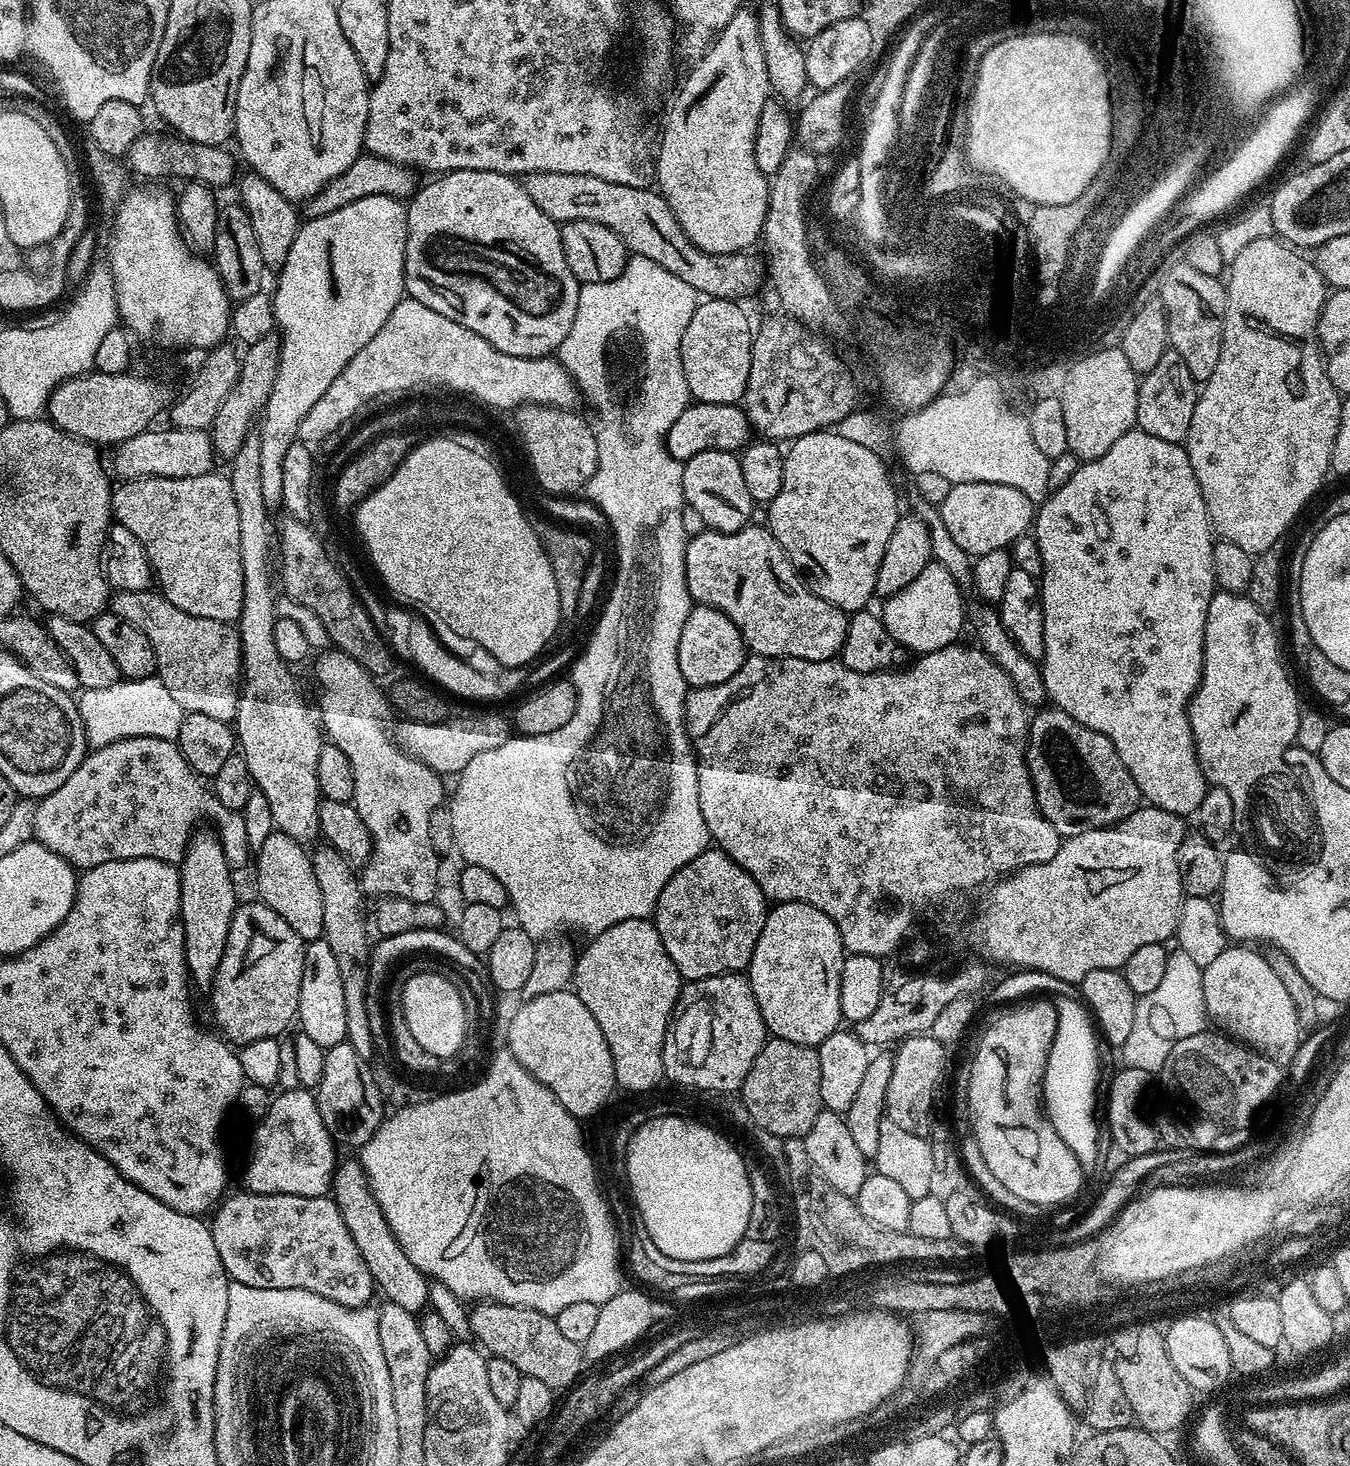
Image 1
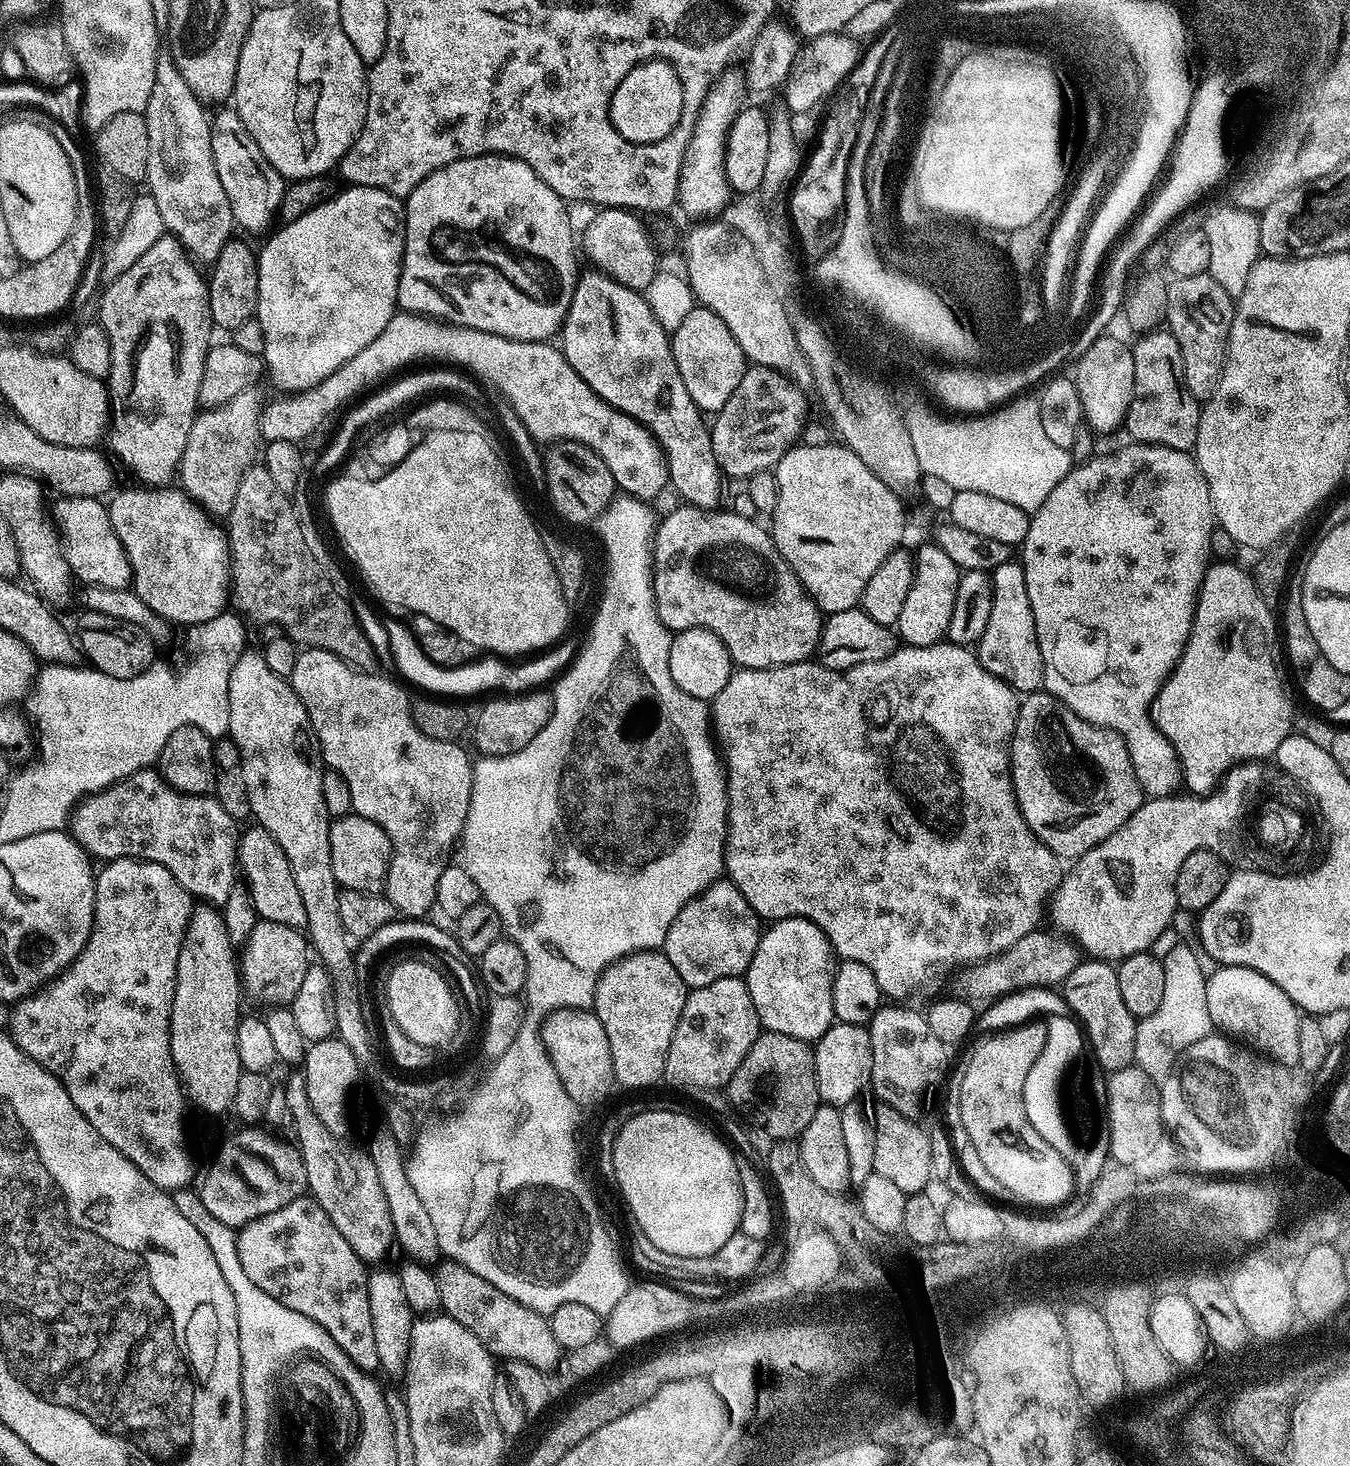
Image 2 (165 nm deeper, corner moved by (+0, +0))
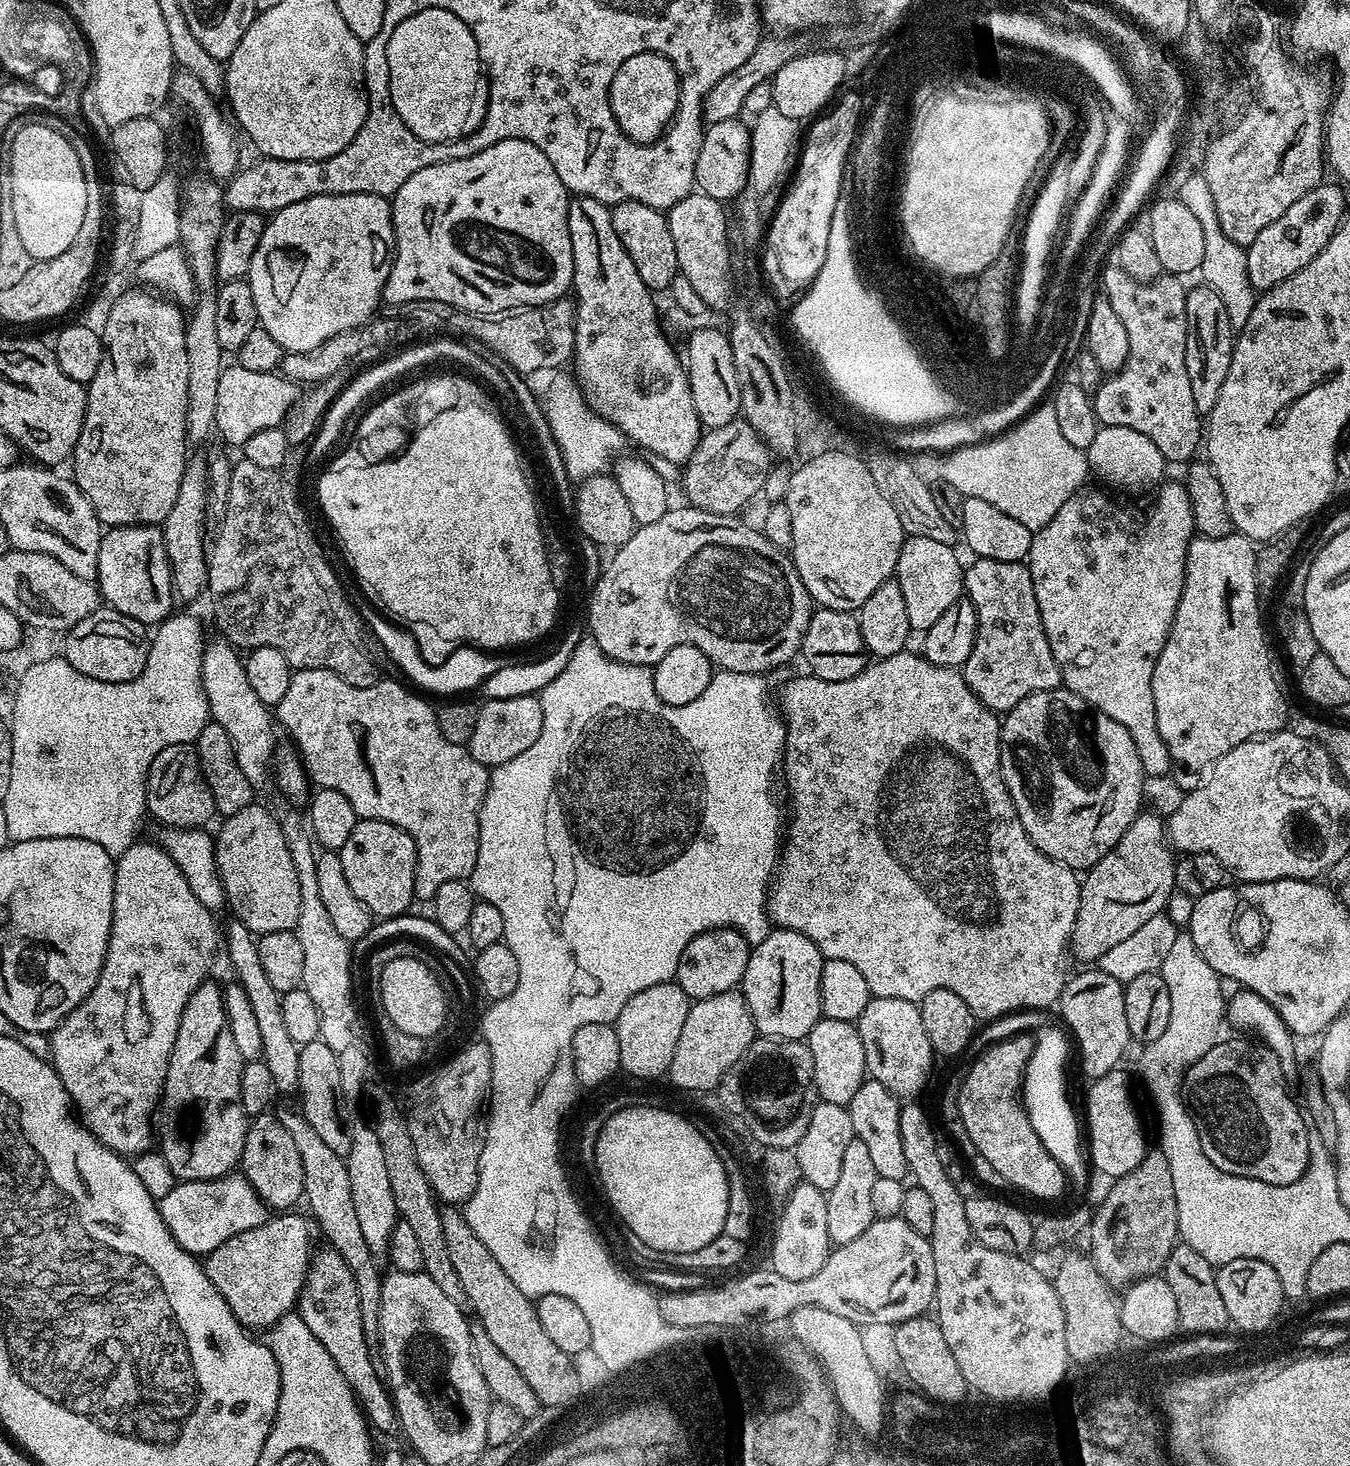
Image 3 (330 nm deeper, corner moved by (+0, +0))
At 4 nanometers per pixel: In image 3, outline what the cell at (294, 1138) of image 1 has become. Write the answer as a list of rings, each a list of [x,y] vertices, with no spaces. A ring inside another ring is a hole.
[[[243,1174],[219,1176],[213,1180],[181,1180],[169,1192],[163,1193],[159,1197],[158,1207],[168,1233],[196,1258],[207,1257],[208,1253],[214,1251],[218,1246],[222,1246],[222,1242],[242,1234],[246,1230],[254,1230],[270,1216],[264,1201],[252,1189]]]

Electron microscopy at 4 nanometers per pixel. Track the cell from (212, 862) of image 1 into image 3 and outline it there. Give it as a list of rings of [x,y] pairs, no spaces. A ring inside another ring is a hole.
[[[202,982],[190,994],[186,1006],[182,1010],[182,1018],[178,1022],[178,1034],[174,1038],[174,1050],[170,1054],[170,1062],[164,1079],[164,1095],[162,1097],[162,1112],[164,1108],[164,1129],[158,1132],[158,1152],[170,1166],[173,1176],[177,1181],[181,1180],[213,1180],[219,1176],[227,1176],[240,1163],[240,1155],[244,1149],[244,1129],[246,1117],[242,1110],[242,1098],[240,1097],[240,1075],[246,1061],[238,1054],[238,1046],[234,1046],[234,1038],[230,1035],[230,1026],[226,1022],[226,1010],[224,1009],[224,989],[218,983],[208,984]]]

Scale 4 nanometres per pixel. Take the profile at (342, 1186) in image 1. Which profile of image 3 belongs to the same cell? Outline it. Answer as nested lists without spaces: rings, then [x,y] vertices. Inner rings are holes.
[[[229,919],[228,924],[228,960],[236,971],[235,983],[246,990],[246,998],[250,998],[250,1007],[258,1022],[262,1033],[262,1059],[266,1066],[270,1066],[270,1074],[274,1074],[277,1093],[295,1093],[300,1087],[298,1082],[298,1058],[300,1057],[301,1045],[290,1038],[282,1019],[282,993],[266,978],[266,970],[262,967],[262,960],[258,958],[257,937],[247,928],[241,920]]]

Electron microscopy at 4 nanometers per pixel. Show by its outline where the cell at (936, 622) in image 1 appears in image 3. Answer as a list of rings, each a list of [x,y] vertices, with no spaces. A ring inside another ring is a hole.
[[[908,536],[904,541],[896,563],[894,578],[902,586],[902,598],[906,598],[906,618],[910,618],[912,632],[927,632],[964,592],[962,563],[956,557],[957,549],[950,544],[934,542],[929,536]]]

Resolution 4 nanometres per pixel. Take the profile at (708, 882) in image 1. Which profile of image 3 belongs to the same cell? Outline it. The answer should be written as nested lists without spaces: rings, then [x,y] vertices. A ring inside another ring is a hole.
[[[712,928],[708,932],[699,932],[678,958],[675,983],[693,1001],[733,991],[744,979],[749,951],[748,941],[734,928]]]

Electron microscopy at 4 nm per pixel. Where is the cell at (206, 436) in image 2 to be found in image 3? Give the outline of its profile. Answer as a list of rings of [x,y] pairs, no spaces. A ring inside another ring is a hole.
[[[193,455],[188,463],[184,465],[182,474],[182,486],[178,486],[178,498],[174,498],[174,510],[164,519],[162,531],[164,534],[164,545],[168,561],[172,567],[172,586],[177,597],[184,600],[192,600],[196,595],[205,591],[208,582],[208,556],[206,555],[206,544],[204,548],[204,519],[208,516],[208,502],[210,503],[208,484],[208,465],[205,457]]]

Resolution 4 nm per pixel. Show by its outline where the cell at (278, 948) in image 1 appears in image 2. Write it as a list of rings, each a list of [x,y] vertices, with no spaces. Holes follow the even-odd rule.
[[[257,919],[253,933],[250,934],[248,943],[242,948],[242,978],[260,1000],[265,1000],[268,1006],[288,1006],[302,987],[302,978],[306,978],[306,970],[310,967],[310,944],[305,933],[299,928],[282,926],[278,922]]]

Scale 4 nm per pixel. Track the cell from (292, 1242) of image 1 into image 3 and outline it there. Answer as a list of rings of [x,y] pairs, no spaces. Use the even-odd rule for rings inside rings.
[[[324,1246],[318,1252],[308,1261],[308,1272],[304,1275],[304,1284],[298,1297],[298,1313],[302,1322],[306,1322],[306,1330],[310,1330],[310,1334],[314,1334],[314,1338],[326,1346],[326,1354],[334,1358],[334,1366],[338,1366],[348,1389],[356,1397],[367,1423],[375,1431],[377,1428],[380,1432],[388,1432],[398,1424],[396,1405],[392,1403],[385,1381],[372,1365],[370,1350],[366,1346],[355,1274],[346,1264],[346,1259],[333,1247]]]

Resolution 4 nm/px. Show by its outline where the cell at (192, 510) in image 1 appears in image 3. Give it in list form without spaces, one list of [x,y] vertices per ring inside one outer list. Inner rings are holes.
[[[151,524],[109,527],[100,538],[95,583],[99,587],[103,603],[107,607],[134,618],[139,624],[158,626],[163,620],[167,620],[174,612],[174,608],[172,608],[174,589],[172,586],[172,567],[166,554],[163,531]]]

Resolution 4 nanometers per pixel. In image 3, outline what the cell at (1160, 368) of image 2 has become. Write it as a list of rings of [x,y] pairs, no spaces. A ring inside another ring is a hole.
[[[1112,262],[1103,269],[1102,288],[1110,306],[1114,306],[1122,326],[1126,326],[1129,350],[1126,362],[1119,370],[1111,373],[1092,396],[1092,405],[1097,421],[1106,427],[1126,426],[1144,434],[1164,455],[1165,461],[1188,462],[1197,455],[1196,447],[1202,444],[1202,413],[1194,406],[1194,394],[1190,391],[1190,374],[1186,374],[1186,288],[1177,277],[1161,274],[1151,282],[1135,280],[1120,265]]]

